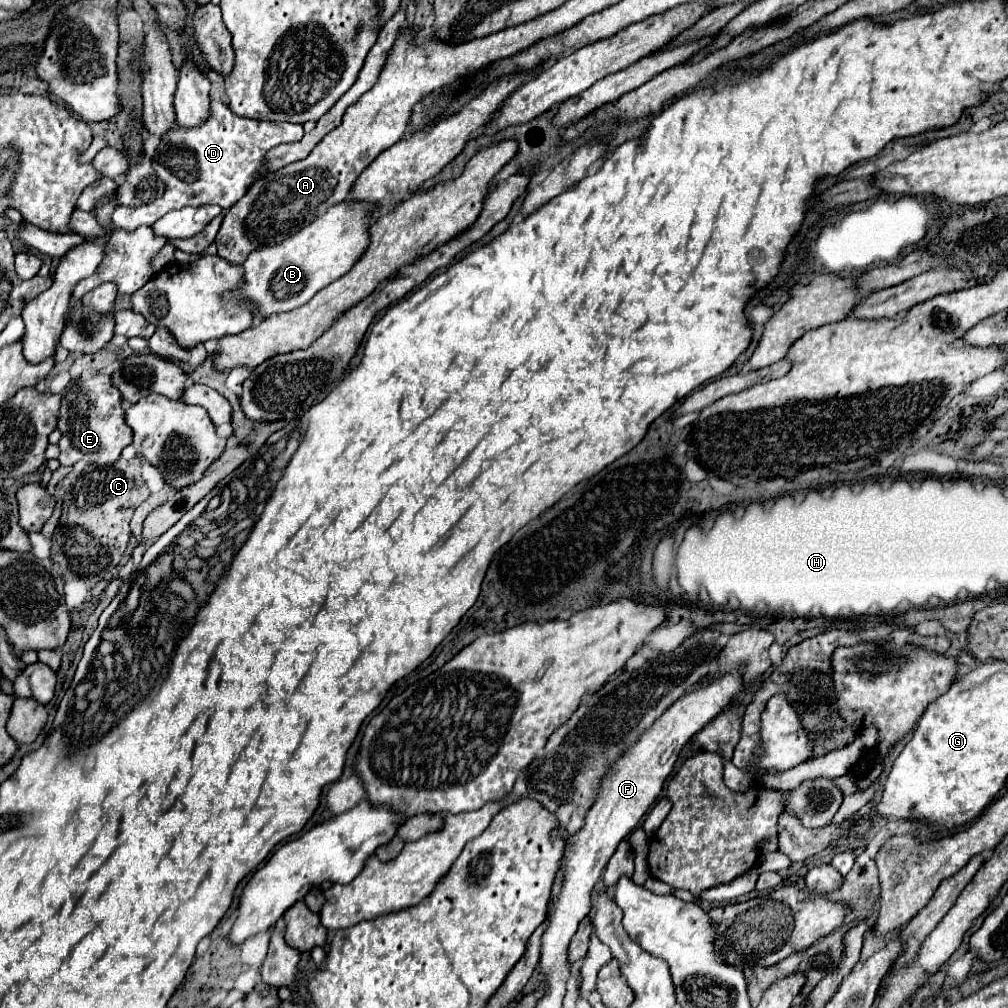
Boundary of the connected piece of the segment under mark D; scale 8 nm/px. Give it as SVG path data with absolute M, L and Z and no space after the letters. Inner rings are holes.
M214 99L210 103L210 115L200 127L174 127L160 137L156 155L152 157L152 167L156 175L164 181L164 195L152 203L140 207L116 205L112 213L112 225L120 229L136 229L140 225L152 225L162 215L172 209L182 209L186 205L220 205L222 209L232 207L254 181L258 167L262 167L264 157L270 149L282 143L294 143L304 137L302 125L288 121L256 121L238 117L230 111L226 103Z

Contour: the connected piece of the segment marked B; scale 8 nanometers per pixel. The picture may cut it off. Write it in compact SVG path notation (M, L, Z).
M346 199L330 207L324 215L318 215L310 225L290 235L282 243L252 251L252 255L248 255L248 259L242 263L246 271L246 285L238 295L254 301L262 319L308 303L336 277L346 275L358 261L360 253L366 251L370 243L370 219L374 211L376 205Z

